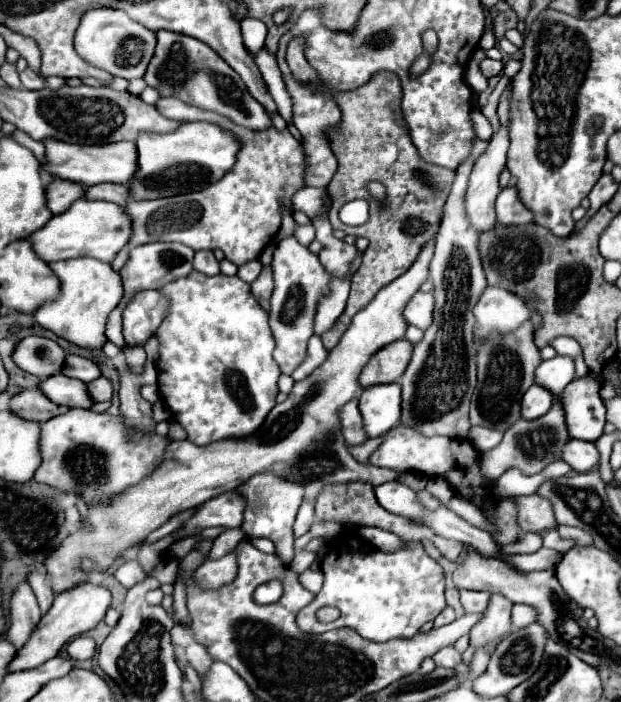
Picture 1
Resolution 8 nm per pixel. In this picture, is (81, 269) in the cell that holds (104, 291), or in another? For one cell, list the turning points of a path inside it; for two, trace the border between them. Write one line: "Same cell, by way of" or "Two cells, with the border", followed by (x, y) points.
Same cell, by way of (90, 287)

